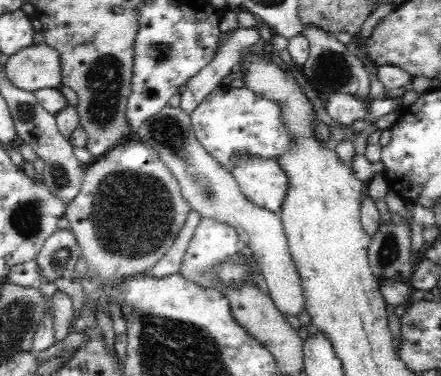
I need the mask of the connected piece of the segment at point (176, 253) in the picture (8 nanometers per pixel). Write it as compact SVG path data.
M188 211L186 214L186 220L182 230L178 232L174 244L168 248L168 252L159 258L155 265L151 268L150 273L152 276L163 277L169 274L177 273L181 258L185 253L189 240L192 237L196 226L198 226L198 220L201 216L194 211Z

